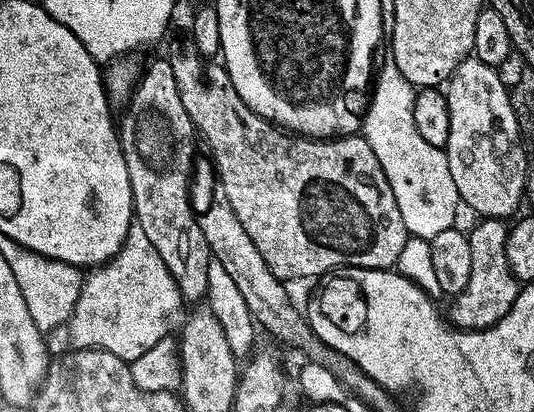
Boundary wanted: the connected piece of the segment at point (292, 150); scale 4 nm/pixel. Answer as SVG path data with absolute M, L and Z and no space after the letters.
M176 40L166 53L168 64L174 70L174 82L178 82L182 94L182 106L186 106L186 114L190 114L203 143L204 140L208 143L223 199L228 199L227 207L237 216L277 279L312 280L346 268L379 272L395 269L410 235L383 168L374 150L370 150L370 142L360 134L313 140L310 136L295 135L279 124L271 124L234 90L227 68L207 68L205 57L200 55L195 43L187 43Z

